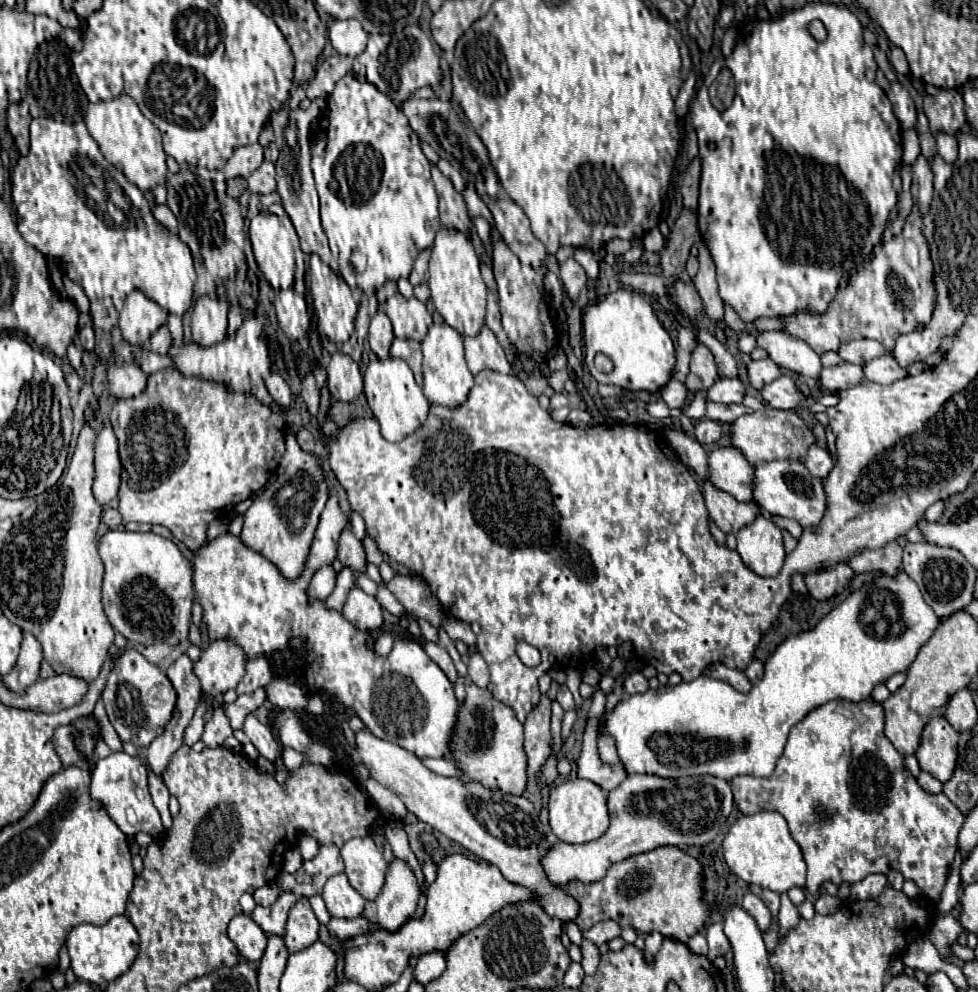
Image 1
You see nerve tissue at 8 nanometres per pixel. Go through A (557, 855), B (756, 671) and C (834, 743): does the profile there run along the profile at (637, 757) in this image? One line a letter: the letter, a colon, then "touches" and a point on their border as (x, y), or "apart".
A: touches (679, 776)
B: touches (762, 675)
C: touches (789, 732)

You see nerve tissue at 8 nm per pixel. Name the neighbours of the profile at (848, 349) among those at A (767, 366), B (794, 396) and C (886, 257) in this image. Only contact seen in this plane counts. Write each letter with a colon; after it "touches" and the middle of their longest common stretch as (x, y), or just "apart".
A: apart
B: apart
C: touches (866, 338)

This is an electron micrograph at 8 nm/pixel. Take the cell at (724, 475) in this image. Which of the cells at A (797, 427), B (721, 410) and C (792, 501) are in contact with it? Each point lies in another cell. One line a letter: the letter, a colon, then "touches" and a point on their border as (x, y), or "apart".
A: touches (744, 455)
B: apart
C: touches (751, 483)

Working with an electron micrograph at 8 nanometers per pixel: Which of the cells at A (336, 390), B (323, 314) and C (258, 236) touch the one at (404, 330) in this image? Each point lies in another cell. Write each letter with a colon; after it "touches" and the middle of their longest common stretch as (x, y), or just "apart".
A: apart
B: apart
C: apart

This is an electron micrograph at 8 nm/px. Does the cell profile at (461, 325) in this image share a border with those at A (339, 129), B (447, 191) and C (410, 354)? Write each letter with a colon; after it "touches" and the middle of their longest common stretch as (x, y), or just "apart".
A: touches (434, 237)
B: touches (457, 230)
C: apart

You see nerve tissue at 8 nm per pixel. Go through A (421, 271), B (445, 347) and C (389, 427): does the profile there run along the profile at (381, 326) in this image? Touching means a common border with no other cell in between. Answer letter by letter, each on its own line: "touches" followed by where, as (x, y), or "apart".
A: apart
B: apart
C: touches (382, 359)

